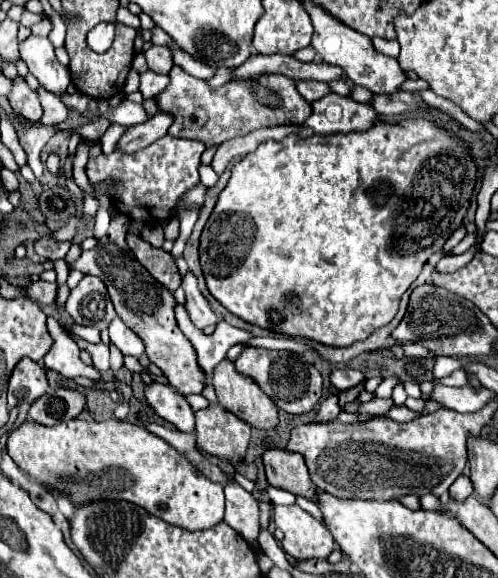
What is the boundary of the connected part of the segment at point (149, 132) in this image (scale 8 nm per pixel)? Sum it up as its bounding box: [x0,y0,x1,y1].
[117,113,173,155]

